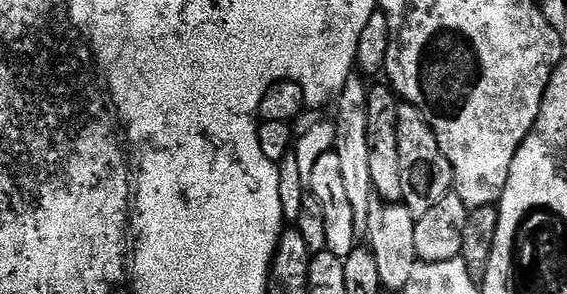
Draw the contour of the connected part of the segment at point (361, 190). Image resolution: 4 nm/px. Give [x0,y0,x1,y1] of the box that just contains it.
[332,72,374,235]

